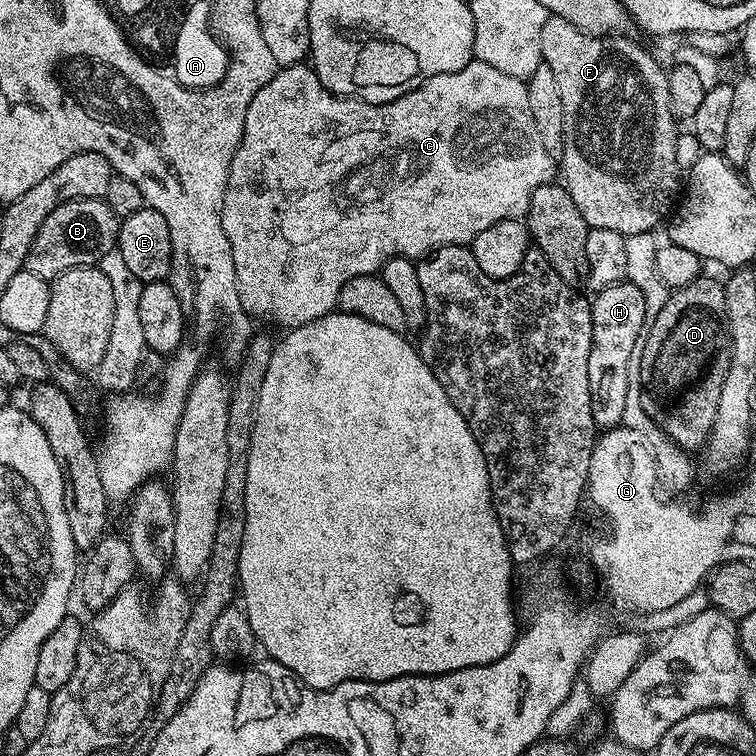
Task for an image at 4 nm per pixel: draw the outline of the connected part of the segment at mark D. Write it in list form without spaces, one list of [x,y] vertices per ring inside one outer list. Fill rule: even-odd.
[[[701,278],[690,282],[690,286],[685,288],[677,288],[671,293],[666,302],[666,306],[662,306],[662,310],[658,310],[656,316],[651,317],[652,325],[649,330],[649,337],[646,339],[646,346],[642,350],[642,362],[641,362],[641,388],[643,406],[648,413],[651,423],[657,424],[663,434],[669,441],[676,444],[677,447],[684,450],[688,454],[694,453],[697,450],[703,449],[704,442],[707,440],[710,430],[714,426],[714,414],[716,413],[716,407],[718,406],[718,398],[722,394],[722,382],[726,378],[728,373],[728,357],[730,355],[730,341],[728,338],[728,329],[726,327],[726,294],[724,293],[723,283],[718,279],[707,280],[707,278]]]

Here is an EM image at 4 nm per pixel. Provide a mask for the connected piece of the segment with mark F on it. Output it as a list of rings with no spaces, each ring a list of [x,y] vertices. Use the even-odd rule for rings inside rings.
[[[549,15],[546,26],[542,26],[540,39],[540,59],[550,70],[554,70],[554,79],[558,81],[558,91],[562,94],[562,114],[566,114],[564,127],[564,153],[558,158],[558,172],[562,177],[564,189],[574,198],[574,206],[582,210],[582,218],[586,218],[589,228],[602,230],[618,230],[623,236],[633,236],[643,232],[652,232],[660,219],[667,217],[673,211],[674,201],[682,188],[682,171],[678,166],[675,154],[675,140],[678,135],[678,121],[670,110],[670,90],[668,89],[667,71],[643,48],[632,40],[627,40],[624,34],[609,34],[606,36],[591,36],[588,32],[578,30],[566,18]]]

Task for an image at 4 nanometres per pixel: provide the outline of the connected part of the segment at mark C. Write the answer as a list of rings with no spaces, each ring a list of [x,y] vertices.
[[[473,58],[461,72],[443,72],[438,74],[434,78],[427,80],[422,86],[410,90],[410,94],[402,94],[402,98],[398,98],[394,102],[386,102],[385,104],[371,104],[365,100],[357,100],[355,96],[335,96],[329,88],[322,86],[316,69],[307,63],[301,62],[281,67],[274,74],[274,78],[270,78],[270,82],[266,82],[266,86],[262,86],[262,90],[258,90],[258,94],[254,94],[254,102],[250,102],[250,110],[246,110],[244,137],[234,154],[234,158],[230,162],[230,174],[226,182],[226,198],[222,202],[222,230],[226,230],[226,238],[230,238],[234,270],[236,271],[238,298],[249,317],[255,318],[257,321],[259,321],[258,319],[269,320],[272,324],[281,324],[281,329],[284,330],[306,326],[306,322],[314,322],[318,318],[328,315],[329,312],[336,308],[338,294],[342,290],[342,286],[346,286],[346,282],[350,282],[350,278],[355,276],[371,276],[379,273],[380,268],[385,262],[395,256],[423,258],[435,252],[437,248],[444,248],[448,244],[471,245],[473,238],[478,234],[482,234],[482,230],[486,230],[489,226],[494,226],[494,222],[519,220],[527,217],[528,207],[530,206],[530,194],[534,194],[534,190],[538,190],[538,186],[553,183],[553,180],[554,158],[548,153],[546,146],[542,146],[542,138],[538,138],[538,125],[535,124],[534,114],[530,111],[527,83],[514,78],[510,74],[502,74],[502,70],[494,70],[494,66],[486,66],[486,62]]]

